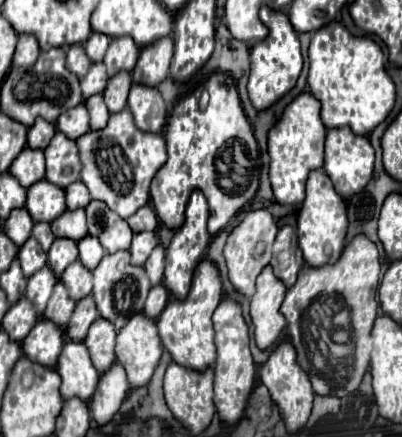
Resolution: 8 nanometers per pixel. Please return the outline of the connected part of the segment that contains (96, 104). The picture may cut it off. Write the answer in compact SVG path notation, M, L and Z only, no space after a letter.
M102 94L90 96L90 98L84 102L84 106L86 106L88 114L90 114L90 128L92 128L92 130L100 130L100 128L104 128L104 126L108 124L110 112L108 112L108 108L106 108L106 104L104 104Z

